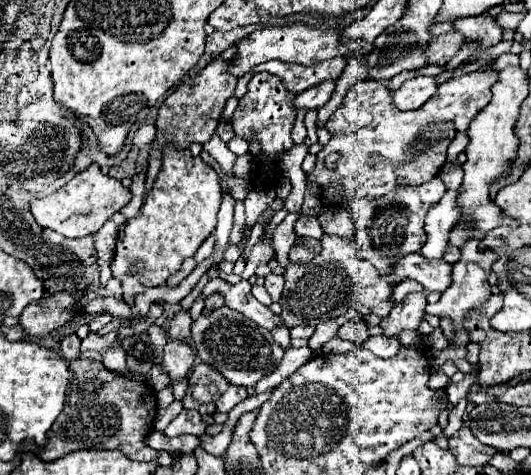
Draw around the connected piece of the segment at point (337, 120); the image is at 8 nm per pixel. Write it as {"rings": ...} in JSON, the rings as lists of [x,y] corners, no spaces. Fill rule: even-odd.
{"rings":[[[471,72],[461,78],[451,78],[449,82],[439,84],[431,102],[425,102],[419,110],[411,112],[397,110],[385,84],[369,80],[357,82],[347,90],[343,104],[325,124],[331,140],[317,154],[317,164],[313,172],[307,174],[307,182],[317,186],[317,192],[323,192],[327,186],[339,186],[343,206],[355,196],[381,198],[395,190],[397,184],[421,186],[423,182],[429,182],[443,168],[449,142],[459,132],[467,132],[471,120],[489,104],[495,78],[497,72]],[[331,152],[341,156],[335,170],[323,166],[323,160]],[[373,154],[381,156],[381,162],[371,164],[369,156]]]}

